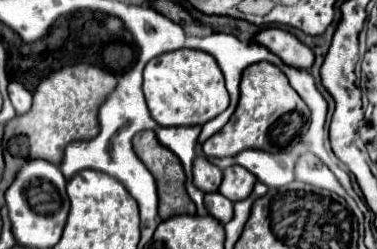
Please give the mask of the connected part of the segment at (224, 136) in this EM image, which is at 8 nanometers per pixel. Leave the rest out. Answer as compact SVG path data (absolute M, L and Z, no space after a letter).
M253 63L249 69L245 69L241 79L241 97L239 105L233 113L233 117L227 121L227 125L217 131L213 137L209 137L203 143L203 153L207 157L235 157L237 153L245 149L261 149L269 153L283 151L305 127L309 121L309 107L301 101L297 91L289 87L287 77L269 63Z

